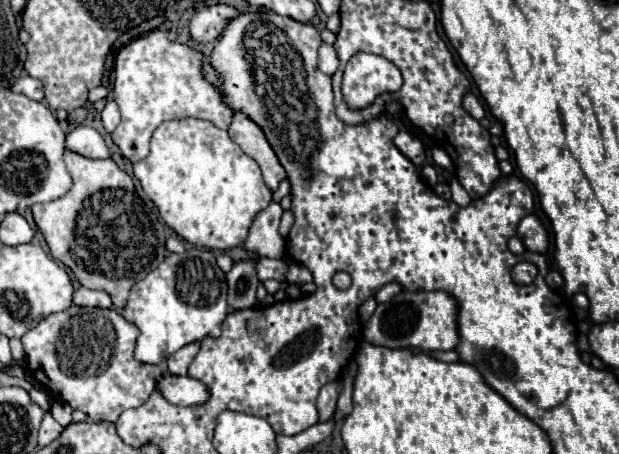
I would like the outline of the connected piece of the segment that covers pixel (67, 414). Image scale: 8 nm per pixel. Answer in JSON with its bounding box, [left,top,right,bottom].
[52,401,72,427]

